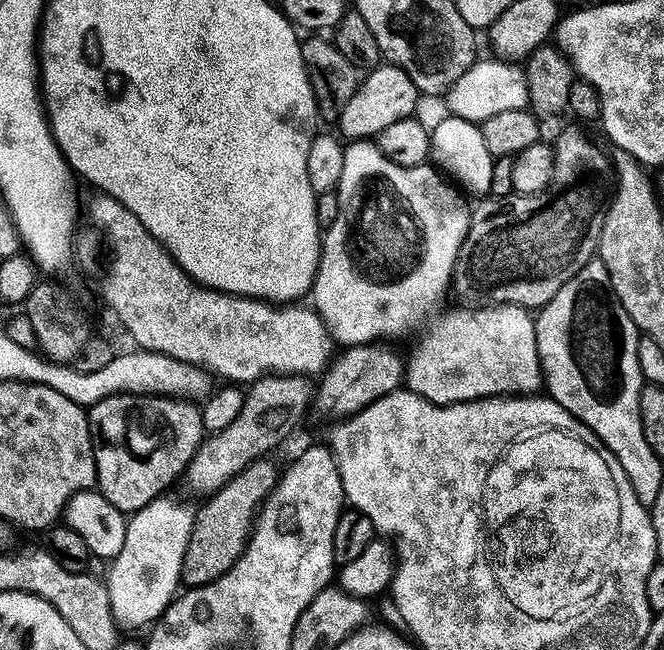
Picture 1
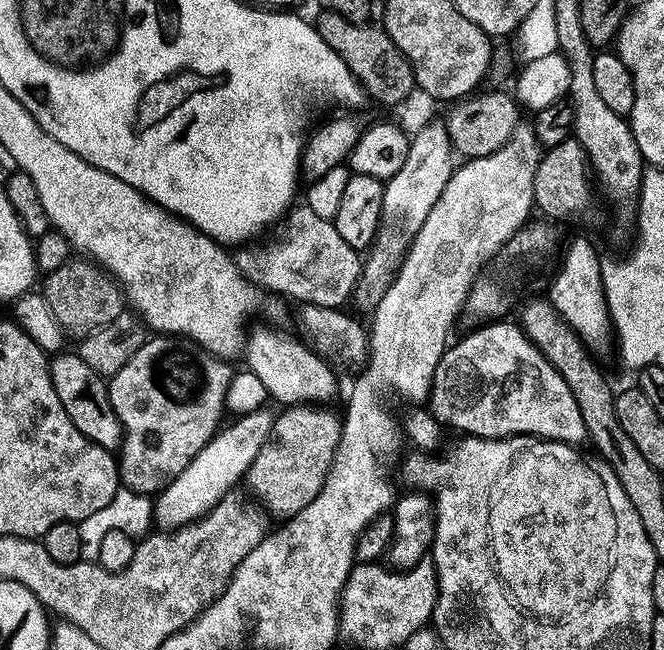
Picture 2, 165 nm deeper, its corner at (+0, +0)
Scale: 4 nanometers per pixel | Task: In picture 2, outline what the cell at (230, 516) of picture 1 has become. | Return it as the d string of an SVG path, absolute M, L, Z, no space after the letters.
M288 406L275 417L275 424L272 428L272 434L258 451L257 457L254 458L253 464L249 466L246 475L246 483L252 487L252 492L256 495L255 503L269 517L280 516L287 518L298 514L322 490L328 472L331 470L332 462L335 458L336 447L339 446L341 417L335 416L332 412L327 412L324 406Z

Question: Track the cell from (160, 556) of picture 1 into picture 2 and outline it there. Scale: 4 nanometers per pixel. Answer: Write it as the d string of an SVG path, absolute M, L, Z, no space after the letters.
M263 408L237 417L234 424L221 427L212 440L195 455L182 474L157 495L153 505L153 521L166 532L173 532L187 524L203 519L214 506L221 502L238 480L247 475L258 451L272 434L275 415Z

